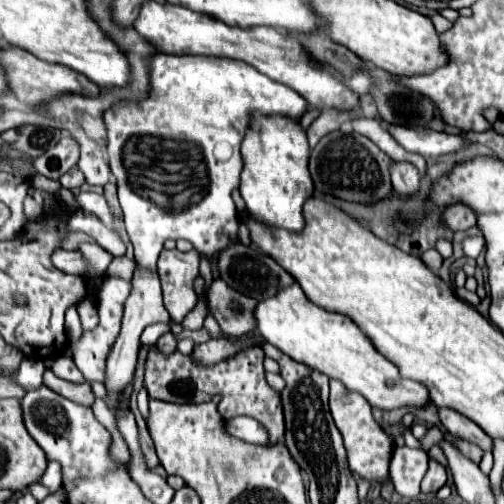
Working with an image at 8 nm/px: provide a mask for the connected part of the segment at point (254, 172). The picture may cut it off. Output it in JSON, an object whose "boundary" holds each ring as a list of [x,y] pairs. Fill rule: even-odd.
{"boundary":[[[255,115],[251,129],[241,145],[245,161],[241,173],[241,197],[245,199],[249,215],[265,227],[287,229],[301,233],[305,227],[303,205],[313,195],[313,181],[307,169],[309,145],[305,131],[287,117],[263,117]]]}

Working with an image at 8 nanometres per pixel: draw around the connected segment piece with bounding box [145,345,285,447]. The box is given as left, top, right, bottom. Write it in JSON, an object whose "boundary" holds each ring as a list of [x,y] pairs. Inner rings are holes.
{"boundary":[[[151,345],[145,359],[145,389],[153,399],[179,405],[183,403],[199,405],[211,401],[213,395],[223,395],[223,405],[217,405],[221,417],[231,419],[237,415],[247,415],[257,419],[267,429],[269,433],[267,447],[271,447],[283,439],[285,423],[279,393],[273,391],[265,381],[263,357],[265,353],[261,347],[247,347],[215,365],[201,365],[195,363],[193,355],[183,355],[181,351],[159,353],[159,347]]]}

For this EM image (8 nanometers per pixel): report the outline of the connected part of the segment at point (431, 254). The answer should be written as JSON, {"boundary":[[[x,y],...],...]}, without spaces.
{"boundary":[[[429,249],[429,251],[425,251],[423,255],[421,255],[421,259],[423,259],[423,263],[431,269],[431,271],[439,271],[439,267],[441,267],[441,263],[443,263],[443,257],[439,255],[439,251],[437,249]]]}

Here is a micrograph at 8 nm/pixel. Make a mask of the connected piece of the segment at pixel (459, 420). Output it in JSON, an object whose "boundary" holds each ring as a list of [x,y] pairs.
{"boundary":[[[439,407],[437,413],[439,413],[439,419],[441,419],[443,427],[451,435],[461,437],[465,441],[471,441],[471,443],[479,445],[481,449],[489,449],[491,451],[491,437],[485,435],[485,431],[477,423],[473,423],[465,415],[461,415],[461,413],[453,411],[453,409],[447,409],[447,407]]]}

